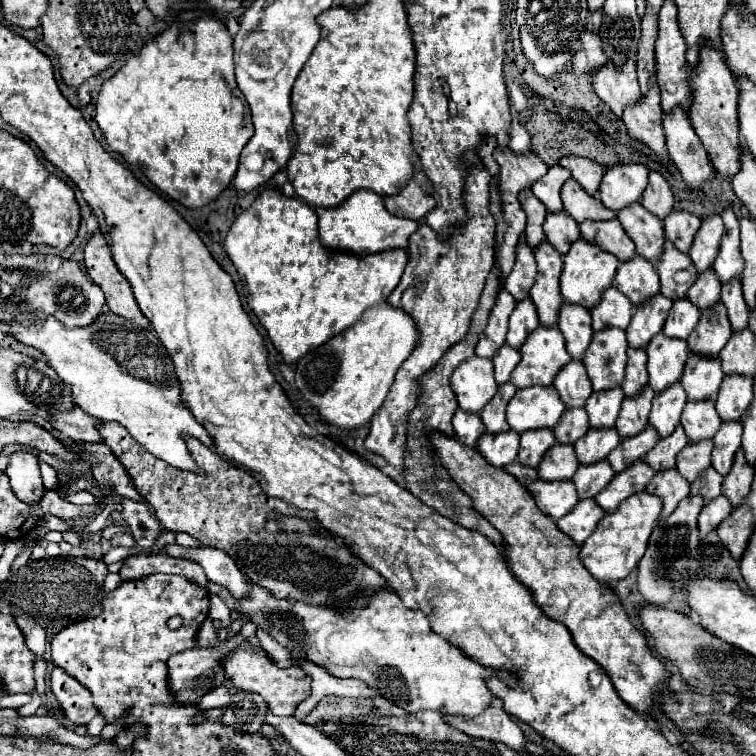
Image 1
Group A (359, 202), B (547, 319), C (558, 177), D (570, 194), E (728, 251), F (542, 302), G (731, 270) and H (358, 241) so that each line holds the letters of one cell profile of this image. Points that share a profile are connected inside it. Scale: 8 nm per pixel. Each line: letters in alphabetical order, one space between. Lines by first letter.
A H
B F
C
D
E G

